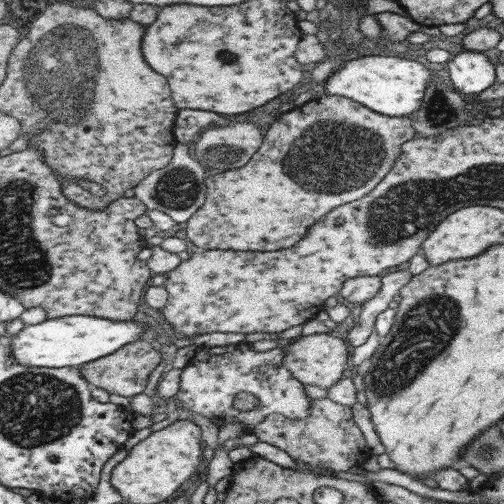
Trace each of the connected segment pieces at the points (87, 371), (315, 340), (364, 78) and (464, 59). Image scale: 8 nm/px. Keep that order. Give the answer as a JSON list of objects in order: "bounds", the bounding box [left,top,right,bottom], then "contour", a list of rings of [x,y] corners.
[{"bounds":[82,339,162,399],"contour":[[[138,339],[138,341],[124,346],[118,353],[84,365],[82,370],[85,378],[88,378],[95,388],[106,389],[111,393],[120,394],[130,399],[132,396],[142,394],[148,388],[152,372],[160,366],[162,361],[160,349],[156,350],[154,344],[147,342],[146,339]]]},{"bounds":[284,333,348,390],"contour":[[[330,333],[298,337],[294,343],[285,346],[284,362],[304,384],[313,384],[328,390],[342,379],[342,372],[348,364],[348,350],[344,341],[336,336],[330,336]]]},{"bounds":[322,55,433,117],"contour":[[[365,55],[358,59],[346,60],[344,66],[332,73],[326,79],[322,96],[340,95],[389,117],[408,117],[423,104],[426,85],[433,73],[414,59]]]},{"bounds":[445,50,496,94],"contour":[[[464,50],[445,65],[445,75],[461,94],[480,94],[495,83],[496,67],[484,52]]]}]

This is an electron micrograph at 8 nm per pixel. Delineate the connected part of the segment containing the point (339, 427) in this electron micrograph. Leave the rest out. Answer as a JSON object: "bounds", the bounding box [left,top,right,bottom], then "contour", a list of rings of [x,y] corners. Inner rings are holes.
{"bounds":[255,397,370,471],"contour":[[[328,397],[312,399],[310,415],[306,419],[291,419],[282,413],[272,414],[257,426],[255,433],[260,441],[285,450],[298,462],[332,471],[348,471],[352,466],[362,464],[370,454],[368,450],[358,450],[366,448],[366,442],[359,425],[352,420],[351,407],[337,404]]]}

